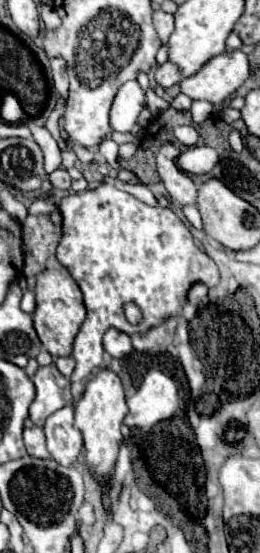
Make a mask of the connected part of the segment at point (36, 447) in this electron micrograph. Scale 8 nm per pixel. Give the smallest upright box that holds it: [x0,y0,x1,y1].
[23,427,49,459]

